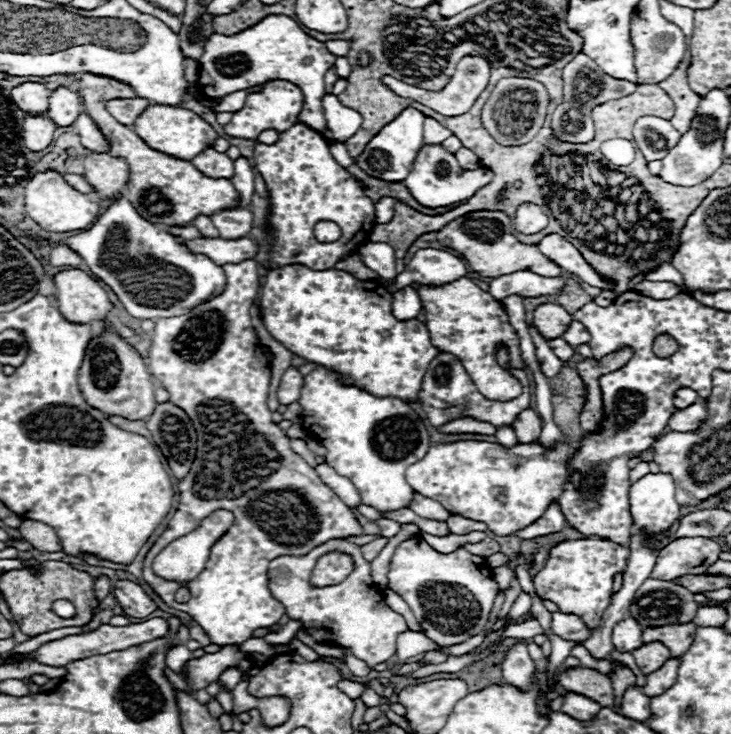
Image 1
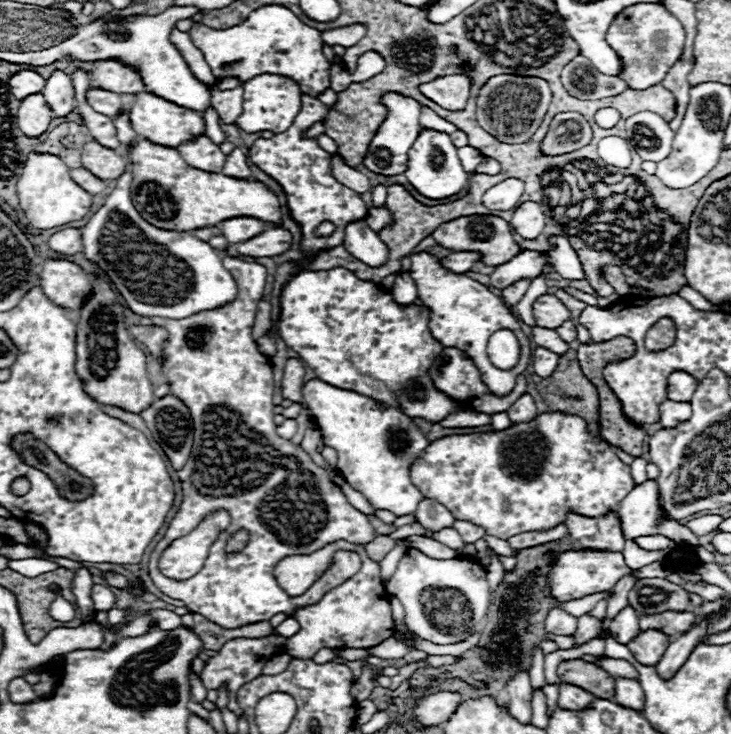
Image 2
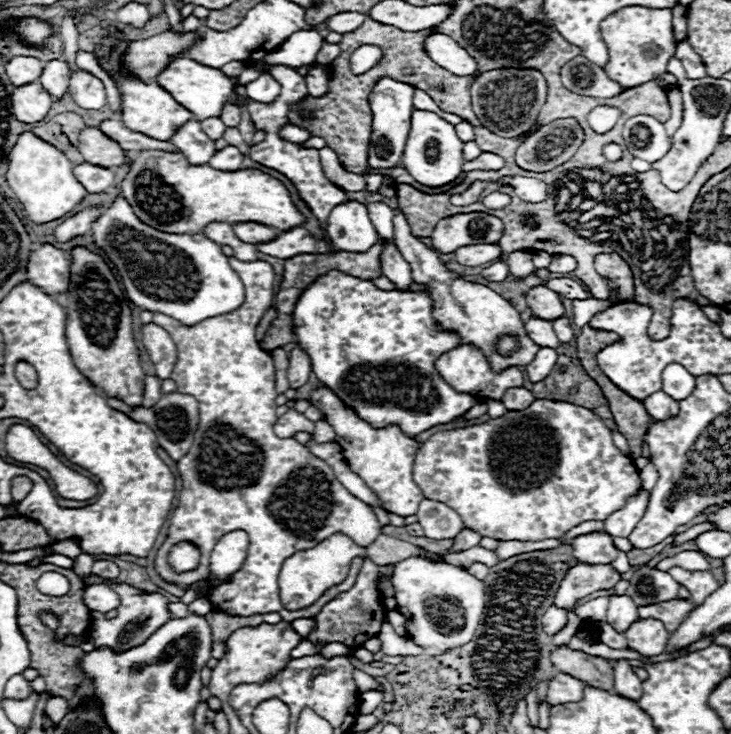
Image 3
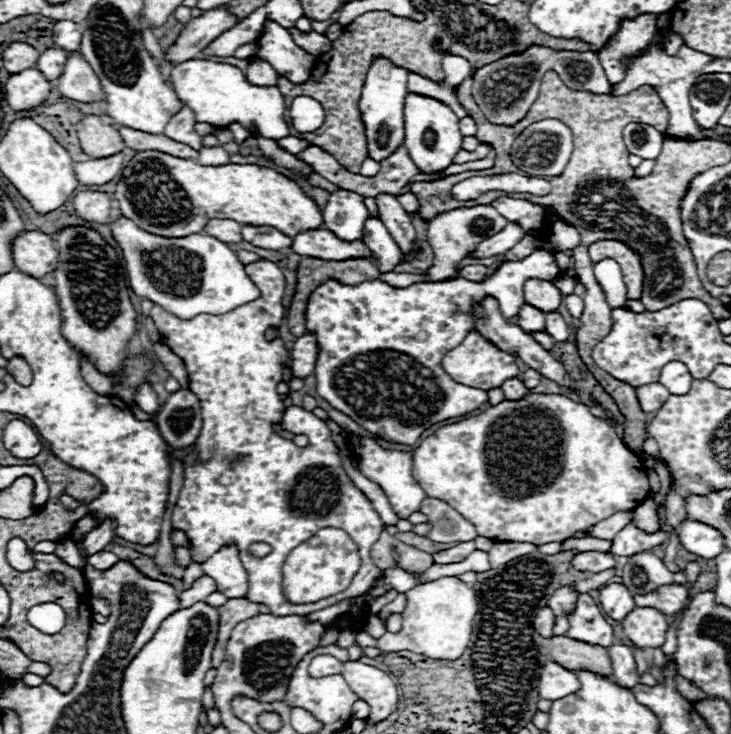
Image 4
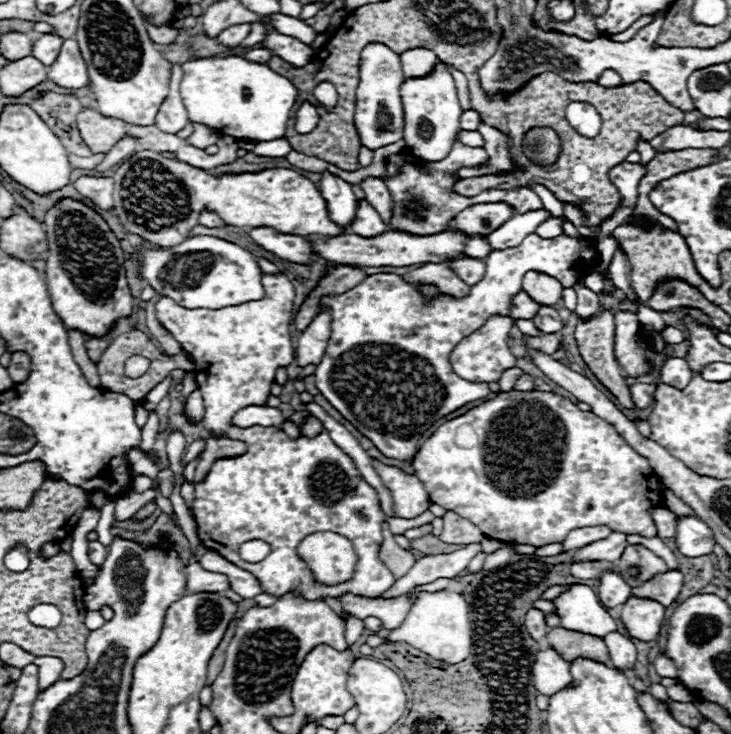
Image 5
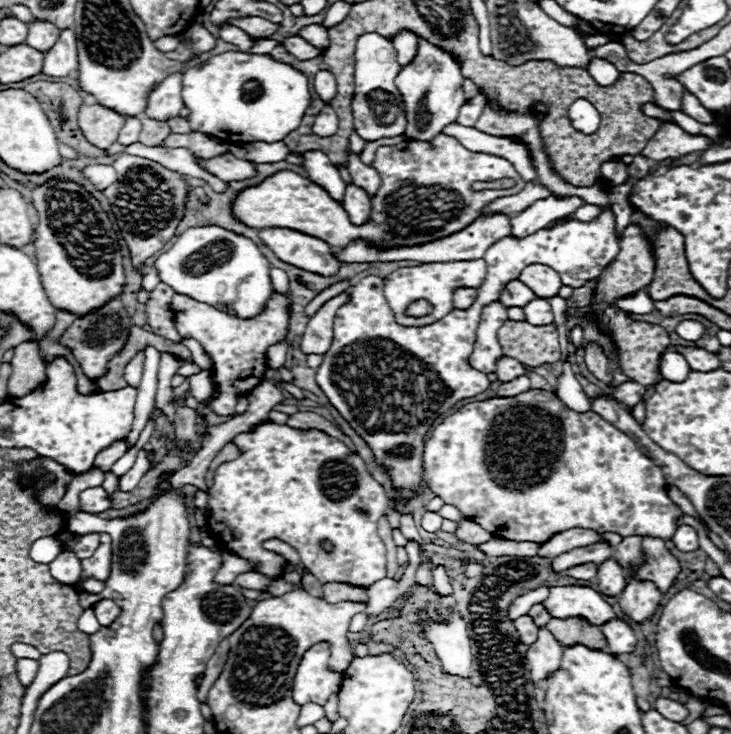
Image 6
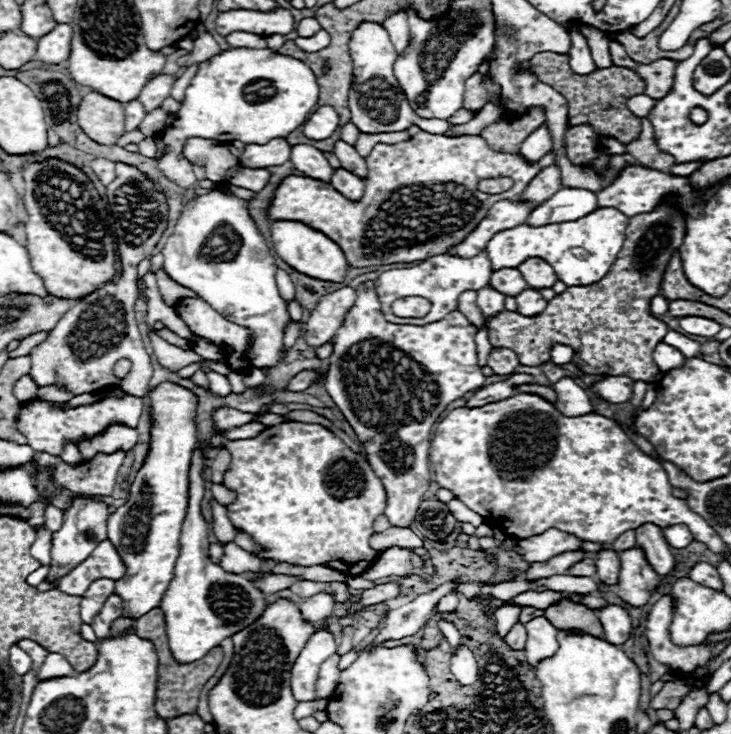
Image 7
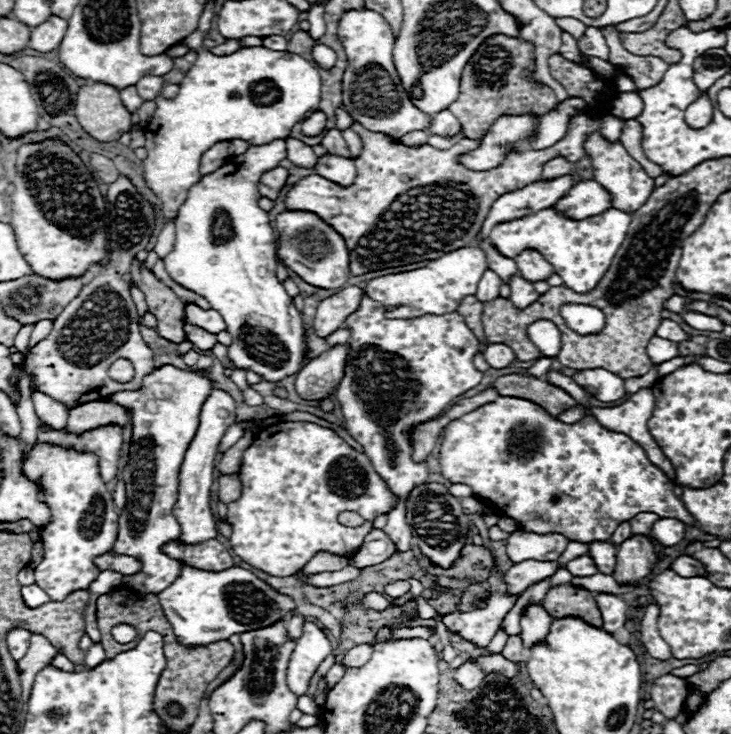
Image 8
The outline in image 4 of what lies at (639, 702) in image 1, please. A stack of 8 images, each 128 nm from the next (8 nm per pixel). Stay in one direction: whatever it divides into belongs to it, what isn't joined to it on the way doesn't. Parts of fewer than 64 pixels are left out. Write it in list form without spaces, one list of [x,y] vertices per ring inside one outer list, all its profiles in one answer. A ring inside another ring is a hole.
[[[612,644],[608,648],[608,654],[612,658],[612,676],[614,682],[622,688],[634,688],[638,684],[638,670],[636,670],[636,662],[634,662],[634,654],[628,646],[622,644]]]

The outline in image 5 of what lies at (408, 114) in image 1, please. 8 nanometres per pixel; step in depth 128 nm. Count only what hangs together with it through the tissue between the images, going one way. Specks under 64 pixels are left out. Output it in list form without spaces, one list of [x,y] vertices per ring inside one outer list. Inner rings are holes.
[[[370,44],[362,50],[360,62],[360,86],[356,88],[356,128],[362,144],[370,150],[394,144],[402,138],[404,132],[404,112],[400,100],[400,86],[404,82],[404,72],[400,56],[394,54],[388,46]]]

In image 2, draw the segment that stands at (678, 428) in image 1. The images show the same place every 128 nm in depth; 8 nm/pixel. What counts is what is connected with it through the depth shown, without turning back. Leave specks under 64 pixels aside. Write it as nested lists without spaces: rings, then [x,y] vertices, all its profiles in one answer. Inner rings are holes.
[[[666,400],[660,406],[660,424],[664,428],[674,428],[680,422],[686,422],[690,416],[692,416],[690,402],[672,402],[672,400]]]

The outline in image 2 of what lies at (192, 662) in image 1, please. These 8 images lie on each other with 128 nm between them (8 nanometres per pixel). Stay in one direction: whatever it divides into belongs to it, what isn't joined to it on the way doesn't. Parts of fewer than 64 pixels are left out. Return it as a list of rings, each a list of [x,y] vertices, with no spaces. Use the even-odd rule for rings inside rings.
[[[270,634],[266,638],[234,638],[230,642],[226,642],[226,646],[222,646],[222,650],[218,650],[216,656],[208,658],[206,664],[204,664],[204,670],[200,674],[200,680],[206,688],[220,688],[222,682],[228,682],[228,690],[230,690],[230,702],[228,702],[228,708],[234,712],[234,714],[242,714],[242,708],[238,706],[236,702],[236,694],[240,690],[240,686],[244,686],[246,682],[254,680],[256,676],[262,674],[262,668],[264,664],[276,654],[278,646],[284,646],[286,638],[282,636],[276,636],[276,634]]]

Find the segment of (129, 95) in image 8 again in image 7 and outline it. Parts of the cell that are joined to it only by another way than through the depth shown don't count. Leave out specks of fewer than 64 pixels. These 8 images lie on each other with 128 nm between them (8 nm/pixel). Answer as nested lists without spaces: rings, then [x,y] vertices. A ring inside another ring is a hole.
[[[138,100],[126,104],[126,132],[138,130],[138,126],[140,126],[140,122],[142,122],[144,116],[146,116],[144,106]]]

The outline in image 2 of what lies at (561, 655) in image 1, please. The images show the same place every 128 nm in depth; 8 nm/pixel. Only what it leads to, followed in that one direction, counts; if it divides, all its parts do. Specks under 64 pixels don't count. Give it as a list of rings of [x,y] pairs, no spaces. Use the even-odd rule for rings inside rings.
[[[582,616],[578,618],[578,630],[574,634],[574,648],[586,644],[588,640],[592,640],[596,634],[600,632],[600,622],[592,616]],[[546,684],[542,690],[544,690],[544,694],[546,694],[546,702],[548,702],[548,714],[552,714],[552,712],[558,708],[556,700],[558,700],[558,692],[560,692],[560,684]]]

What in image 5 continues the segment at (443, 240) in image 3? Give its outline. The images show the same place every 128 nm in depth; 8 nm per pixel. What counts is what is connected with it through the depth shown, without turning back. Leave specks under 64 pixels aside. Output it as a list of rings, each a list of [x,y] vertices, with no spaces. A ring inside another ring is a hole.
[[[474,204],[456,214],[448,230],[460,230],[466,236],[488,236],[510,216],[512,210],[506,204]],[[438,262],[438,264],[424,264],[422,268],[416,268],[414,272],[408,272],[402,276],[404,282],[408,284],[432,284],[436,286],[440,292],[462,298],[468,294],[470,286],[464,284],[454,270],[450,268],[450,262]]]

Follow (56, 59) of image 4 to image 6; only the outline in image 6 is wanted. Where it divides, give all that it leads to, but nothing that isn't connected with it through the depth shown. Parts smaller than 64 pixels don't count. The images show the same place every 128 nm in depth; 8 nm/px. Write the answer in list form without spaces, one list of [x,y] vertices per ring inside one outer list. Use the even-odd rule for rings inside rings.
[[[32,22],[28,26],[30,26],[30,30],[28,30],[26,44],[34,46],[34,50],[38,50],[42,54],[46,54],[56,44],[56,40],[60,36],[60,30],[46,22]]]

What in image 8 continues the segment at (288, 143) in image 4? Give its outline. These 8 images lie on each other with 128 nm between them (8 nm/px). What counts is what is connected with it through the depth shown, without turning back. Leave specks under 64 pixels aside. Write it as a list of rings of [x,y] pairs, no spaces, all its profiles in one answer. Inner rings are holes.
[[[274,140],[262,146],[248,146],[244,154],[230,156],[224,162],[224,166],[220,166],[216,172],[202,176],[198,184],[190,188],[186,202],[178,210],[174,248],[164,258],[166,272],[176,284],[204,296],[210,302],[210,306],[222,314],[228,326],[228,334],[232,336],[232,346],[228,348],[228,356],[236,362],[236,366],[254,370],[256,374],[260,374],[270,382],[280,382],[284,376],[296,374],[300,370],[302,356],[306,352],[304,320],[302,314],[294,308],[292,298],[286,294],[284,286],[276,278],[274,230],[270,226],[268,214],[258,206],[260,194],[256,184],[262,172],[276,168],[284,158],[286,158],[286,142]]]

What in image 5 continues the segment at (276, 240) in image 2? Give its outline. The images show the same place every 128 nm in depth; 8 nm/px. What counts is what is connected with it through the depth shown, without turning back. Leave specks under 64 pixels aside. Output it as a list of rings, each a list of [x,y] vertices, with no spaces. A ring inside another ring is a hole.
[[[386,232],[378,238],[360,238],[358,234],[338,234],[338,236],[318,236],[310,234],[306,240],[312,244],[314,254],[328,262],[336,264],[354,264],[354,266],[412,266],[426,262],[444,262],[460,256],[462,252],[470,258],[486,258],[490,254],[490,246],[486,238],[464,238],[460,232],[440,232],[432,236],[414,236],[408,232]]]

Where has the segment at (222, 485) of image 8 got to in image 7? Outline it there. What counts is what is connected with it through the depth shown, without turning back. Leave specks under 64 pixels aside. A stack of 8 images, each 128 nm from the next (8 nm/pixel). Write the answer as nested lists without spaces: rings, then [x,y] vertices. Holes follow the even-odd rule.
[[[212,484],[210,490],[212,490],[212,496],[214,496],[220,504],[224,504],[224,506],[228,506],[230,502],[234,502],[234,494],[232,494],[228,488],[224,488],[222,484]]]

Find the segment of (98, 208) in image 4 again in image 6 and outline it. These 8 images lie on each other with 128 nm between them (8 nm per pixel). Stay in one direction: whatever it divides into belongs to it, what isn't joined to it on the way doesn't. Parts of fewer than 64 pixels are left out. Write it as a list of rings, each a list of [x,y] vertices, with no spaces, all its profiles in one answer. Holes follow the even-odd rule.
[[[92,164],[92,166],[86,166],[82,170],[82,176],[94,184],[96,190],[106,190],[110,184],[116,182],[116,172],[112,166],[104,166],[104,164]]]

